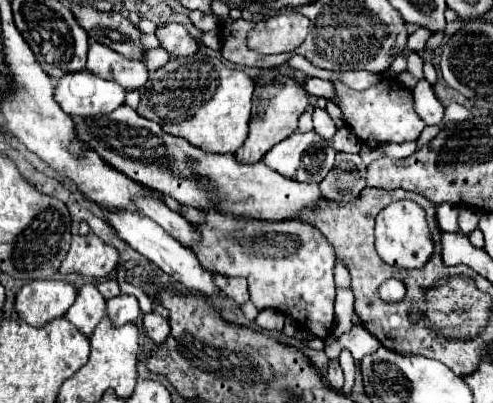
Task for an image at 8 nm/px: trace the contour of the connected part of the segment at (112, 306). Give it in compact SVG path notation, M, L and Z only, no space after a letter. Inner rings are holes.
M117 295L107 299L107 315L115 325L125 325L129 321L137 321L141 309L133 295Z

